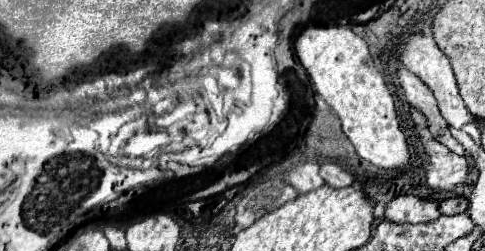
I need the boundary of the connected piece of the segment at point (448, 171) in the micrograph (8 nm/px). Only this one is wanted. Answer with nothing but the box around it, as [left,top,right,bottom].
[411,107,467,191]

